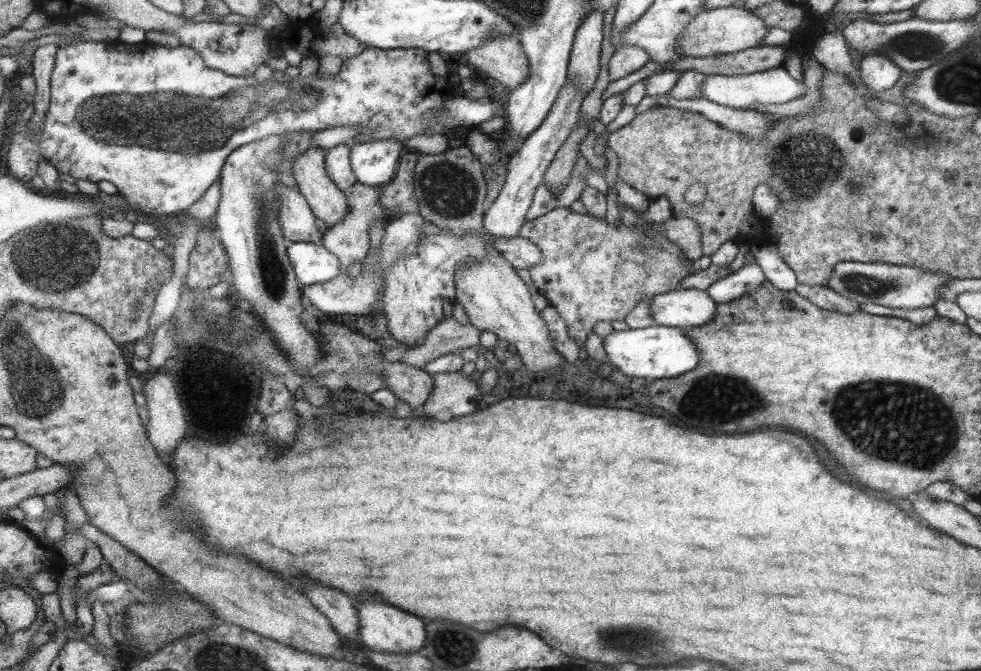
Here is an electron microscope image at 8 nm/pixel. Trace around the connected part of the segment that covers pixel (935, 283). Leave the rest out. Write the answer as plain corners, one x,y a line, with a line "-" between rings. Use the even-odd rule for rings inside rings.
840,262
833,271
827,287
834,289
839,296
854,300
858,304
878,304
901,310
930,308
939,300
941,289
953,279
944,271
924,271
914,266
895,266
884,262

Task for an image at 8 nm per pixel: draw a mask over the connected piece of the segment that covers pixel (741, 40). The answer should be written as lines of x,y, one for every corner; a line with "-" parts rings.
730,5
726,8
704,9
686,25
682,38
678,41
678,50
692,57
715,56
716,54
737,53
746,49
762,46
762,41
769,36
770,26
756,14
741,7

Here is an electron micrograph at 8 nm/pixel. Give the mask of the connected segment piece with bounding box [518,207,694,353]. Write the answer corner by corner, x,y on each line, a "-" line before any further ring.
555,207
522,226
518,236
532,241
542,251
542,262
530,270
530,277
540,295
562,316
569,338
574,340
582,353
588,336
592,335
598,322
622,322
642,297
654,297
680,289
681,282
690,276
684,265
693,265
694,261
690,261
689,255
680,246
670,242
664,230
652,225
646,230
639,224
627,227
622,218
615,224
609,224
606,218
576,213
568,207

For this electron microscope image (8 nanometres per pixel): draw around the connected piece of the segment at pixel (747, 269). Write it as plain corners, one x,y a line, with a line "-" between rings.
753,262
712,284
707,292
717,304
728,303
740,299
744,294
755,292
764,282
763,271

